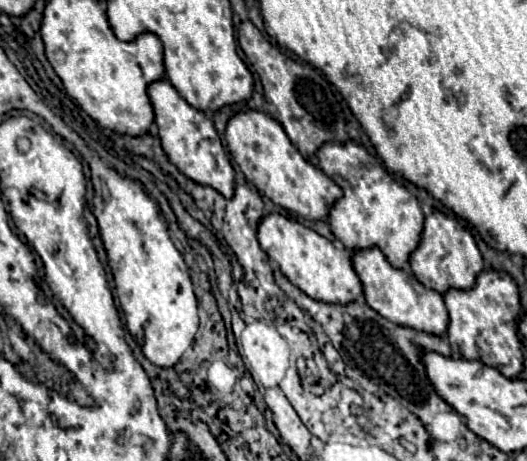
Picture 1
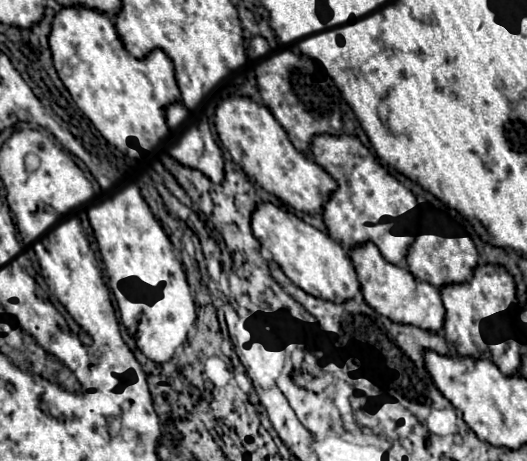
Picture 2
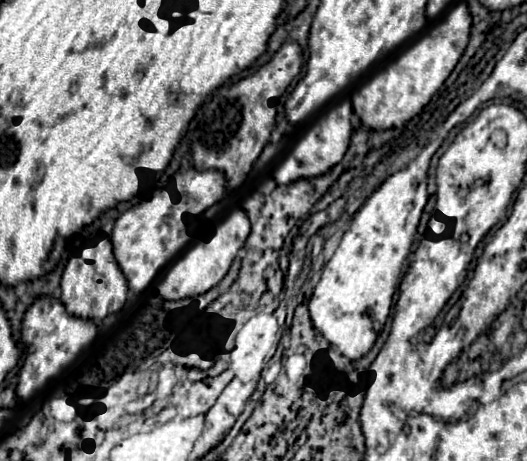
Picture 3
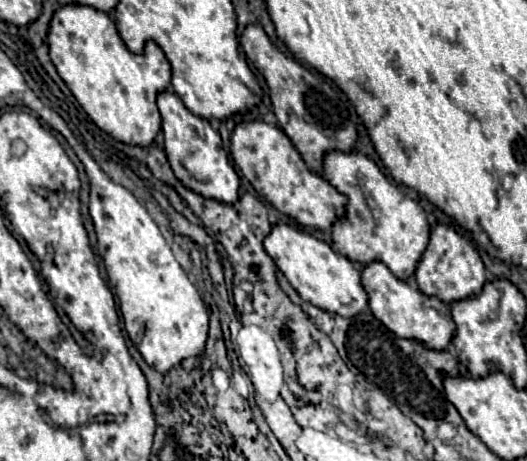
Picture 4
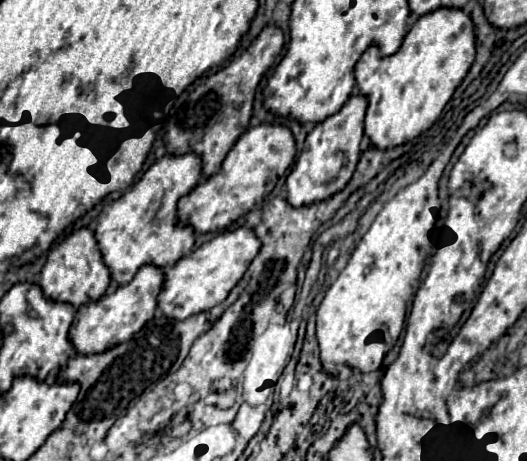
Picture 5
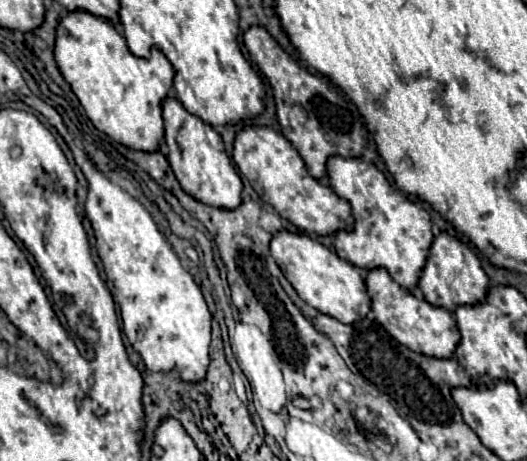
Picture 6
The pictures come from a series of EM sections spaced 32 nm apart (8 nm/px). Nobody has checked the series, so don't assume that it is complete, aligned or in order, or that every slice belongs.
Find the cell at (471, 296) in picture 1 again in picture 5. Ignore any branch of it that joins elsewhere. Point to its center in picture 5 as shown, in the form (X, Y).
(35, 329)

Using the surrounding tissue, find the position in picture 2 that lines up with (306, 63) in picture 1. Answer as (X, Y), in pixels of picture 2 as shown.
(299, 52)

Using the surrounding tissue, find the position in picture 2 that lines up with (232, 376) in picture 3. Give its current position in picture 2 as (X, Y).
(278, 387)

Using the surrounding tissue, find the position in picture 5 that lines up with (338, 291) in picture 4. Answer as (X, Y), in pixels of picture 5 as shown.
(188, 291)

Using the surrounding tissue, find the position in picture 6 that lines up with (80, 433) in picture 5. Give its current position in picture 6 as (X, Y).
(446, 433)

